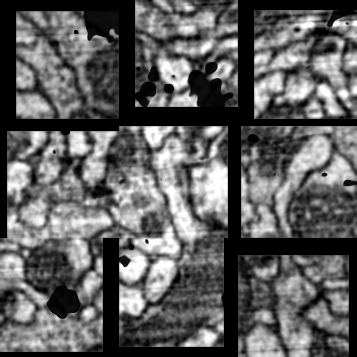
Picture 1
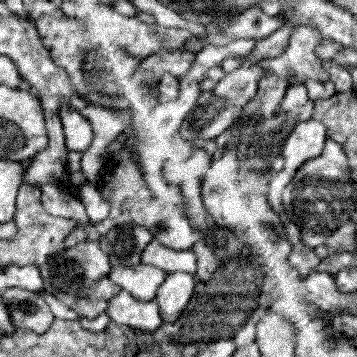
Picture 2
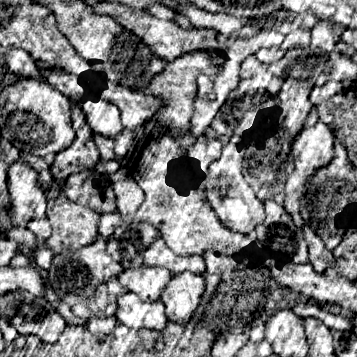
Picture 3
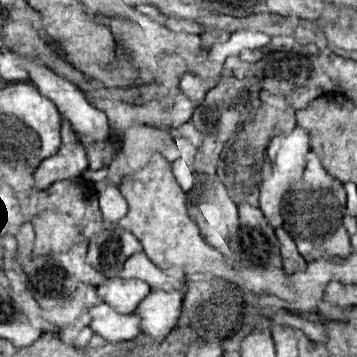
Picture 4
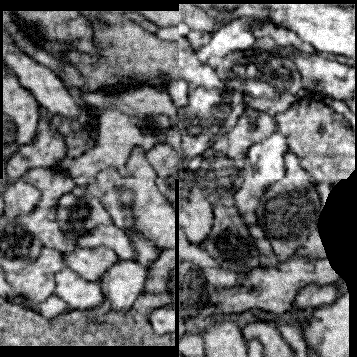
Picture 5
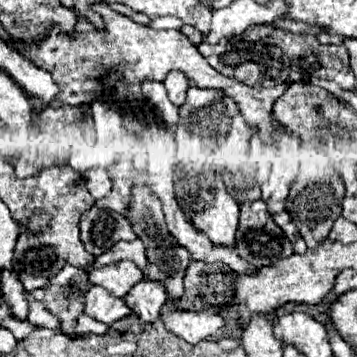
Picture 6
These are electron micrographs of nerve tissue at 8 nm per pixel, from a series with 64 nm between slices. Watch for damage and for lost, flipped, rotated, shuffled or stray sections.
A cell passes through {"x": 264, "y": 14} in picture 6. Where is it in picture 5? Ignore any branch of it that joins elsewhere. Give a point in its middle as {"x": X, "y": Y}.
{"x": 237, "y": 36}

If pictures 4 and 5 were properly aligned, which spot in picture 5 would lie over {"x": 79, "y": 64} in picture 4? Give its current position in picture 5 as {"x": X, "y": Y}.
{"x": 57, "y": 51}

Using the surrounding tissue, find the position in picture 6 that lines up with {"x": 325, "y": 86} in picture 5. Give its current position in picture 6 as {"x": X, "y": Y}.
{"x": 320, "y": 67}

